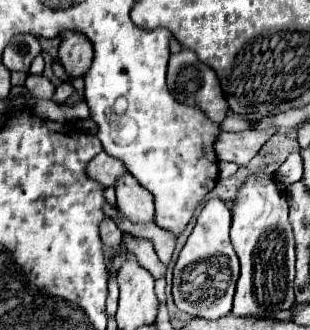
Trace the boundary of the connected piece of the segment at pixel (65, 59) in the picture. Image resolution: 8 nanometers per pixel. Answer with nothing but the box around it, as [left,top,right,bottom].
[58,32,92,78]

